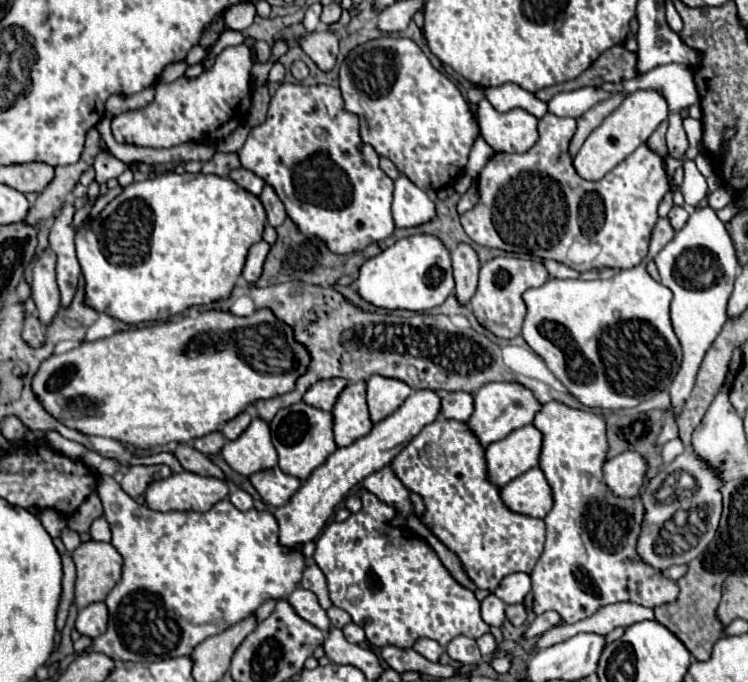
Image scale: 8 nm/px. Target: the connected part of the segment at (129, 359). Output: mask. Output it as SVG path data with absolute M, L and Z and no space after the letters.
M258 309L250 317L236 317L226 311L204 311L196 317L118 331L106 339L84 341L68 353L52 355L42 361L32 377L32 391L42 407L66 427L146 449L170 441L186 443L212 433L234 419L252 401L294 389L296 379L306 373L308 361L306 349L294 341L290 327L278 323L268 309Z

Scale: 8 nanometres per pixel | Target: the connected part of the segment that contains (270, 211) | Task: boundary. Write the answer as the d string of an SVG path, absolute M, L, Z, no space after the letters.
M266 185L266 187L264 187L260 201L262 201L264 209L266 209L268 223L270 223L272 227L282 225L282 221L286 219L286 211L284 211L282 201L280 201L280 199L278 199L278 195L274 193L274 189L270 189L270 185Z

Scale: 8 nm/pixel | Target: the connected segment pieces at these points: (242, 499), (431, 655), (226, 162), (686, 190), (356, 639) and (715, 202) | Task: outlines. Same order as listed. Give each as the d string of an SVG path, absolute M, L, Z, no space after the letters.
M232 487L232 491L230 491L228 499L230 499L230 501L232 501L232 503L238 507L238 509L242 509L242 511L252 509L252 497L250 497L250 493L246 493L244 489Z
M426 637L418 639L418 641L414 643L414 649L416 649L422 657L426 657L428 661L432 661L432 663L436 663L438 657L444 653L444 647L442 647L440 643L436 643L434 639L426 639Z
M216 153L210 161L202 165L202 173L214 173L220 177L228 177L228 173L238 167L240 167L238 153Z
M686 161L684 163L684 183L682 183L680 189L682 189L686 205L696 207L700 201L706 199L706 195L708 195L706 177L698 171L694 161Z
M348 623L342 627L342 633L344 637L350 641L350 643L364 643L364 629L360 625L354 625L354 623Z
M720 187L720 189L716 189L716 191L712 191L712 193L708 195L708 205L710 205L712 209L722 209L722 207L726 207L730 201L732 201L732 193L730 193L730 189L726 189L726 187Z

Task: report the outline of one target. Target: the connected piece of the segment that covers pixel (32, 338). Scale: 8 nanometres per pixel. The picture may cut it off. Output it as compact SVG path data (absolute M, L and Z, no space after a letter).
M26 317L26 323L24 323L24 331L22 331L22 337L28 345L42 345L44 341L44 329L42 329L42 323L34 317Z

